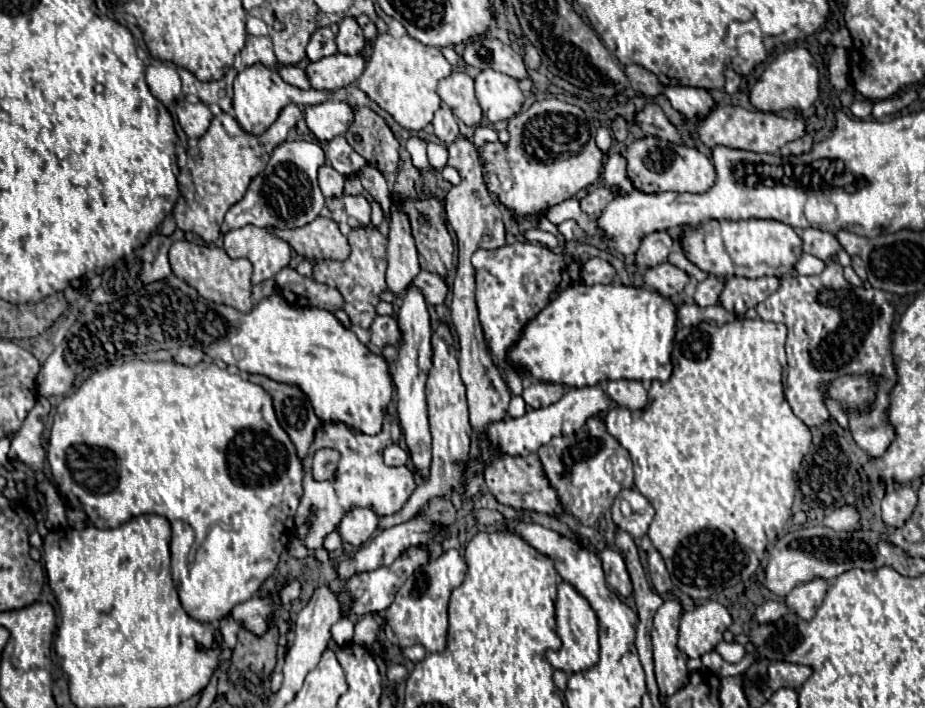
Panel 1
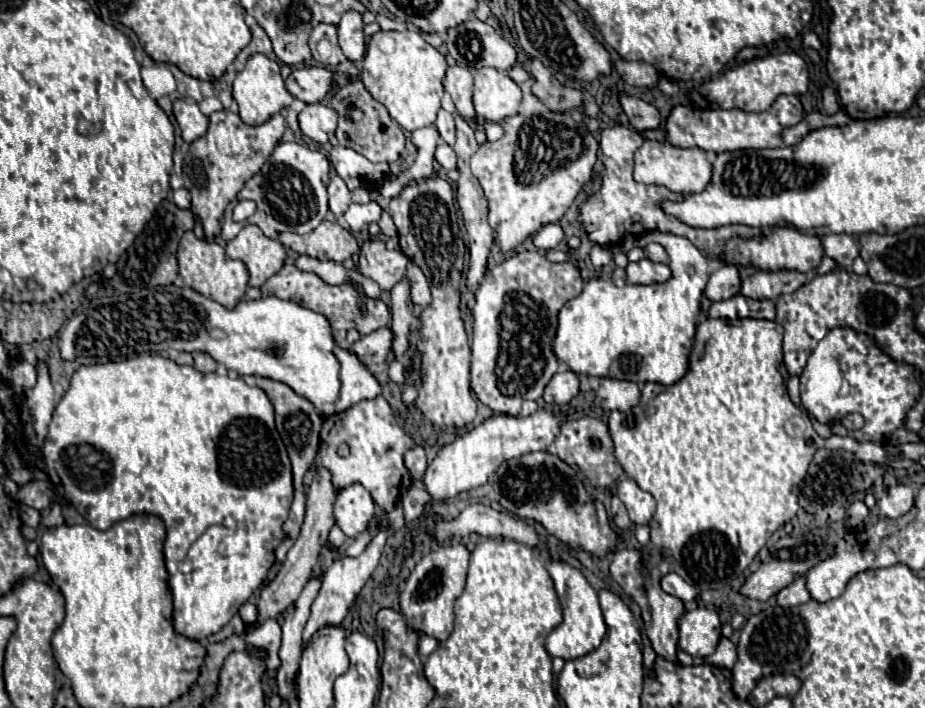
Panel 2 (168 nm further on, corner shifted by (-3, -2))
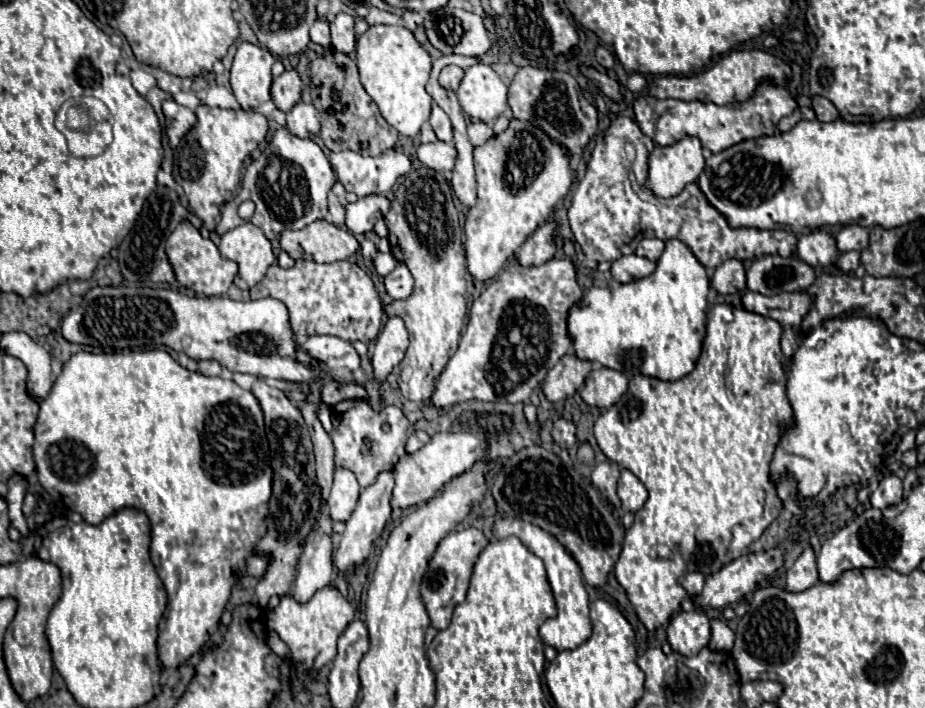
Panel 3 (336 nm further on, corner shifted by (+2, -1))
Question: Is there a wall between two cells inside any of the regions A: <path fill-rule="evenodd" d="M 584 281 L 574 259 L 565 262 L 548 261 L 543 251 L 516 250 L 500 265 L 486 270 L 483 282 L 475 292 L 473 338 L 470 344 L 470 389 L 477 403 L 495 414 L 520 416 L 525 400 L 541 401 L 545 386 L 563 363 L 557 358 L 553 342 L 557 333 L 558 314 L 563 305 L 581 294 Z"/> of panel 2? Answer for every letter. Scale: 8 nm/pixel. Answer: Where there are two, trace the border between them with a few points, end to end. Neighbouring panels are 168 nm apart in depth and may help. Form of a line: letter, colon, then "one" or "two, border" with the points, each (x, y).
A: one

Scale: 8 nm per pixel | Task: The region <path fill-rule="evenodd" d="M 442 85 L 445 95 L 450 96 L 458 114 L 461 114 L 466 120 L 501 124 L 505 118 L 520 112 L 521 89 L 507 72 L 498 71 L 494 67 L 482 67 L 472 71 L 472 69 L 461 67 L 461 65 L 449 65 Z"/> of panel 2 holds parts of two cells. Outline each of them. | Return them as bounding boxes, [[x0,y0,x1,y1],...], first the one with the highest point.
[[442,64,480,123],[472,67,522,124]]

